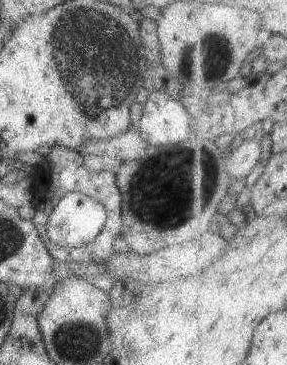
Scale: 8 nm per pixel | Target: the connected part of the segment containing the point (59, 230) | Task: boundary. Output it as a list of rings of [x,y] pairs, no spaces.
[[[68,192],[51,205],[45,231],[50,243],[61,248],[79,248],[90,243],[102,229],[107,211],[96,200]]]

